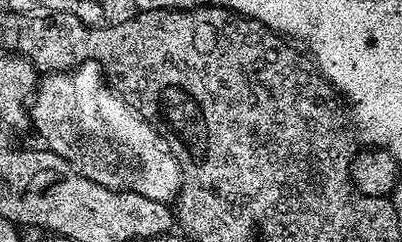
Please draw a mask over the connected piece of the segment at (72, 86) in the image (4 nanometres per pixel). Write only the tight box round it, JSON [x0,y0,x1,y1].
[30,63,180,204]

